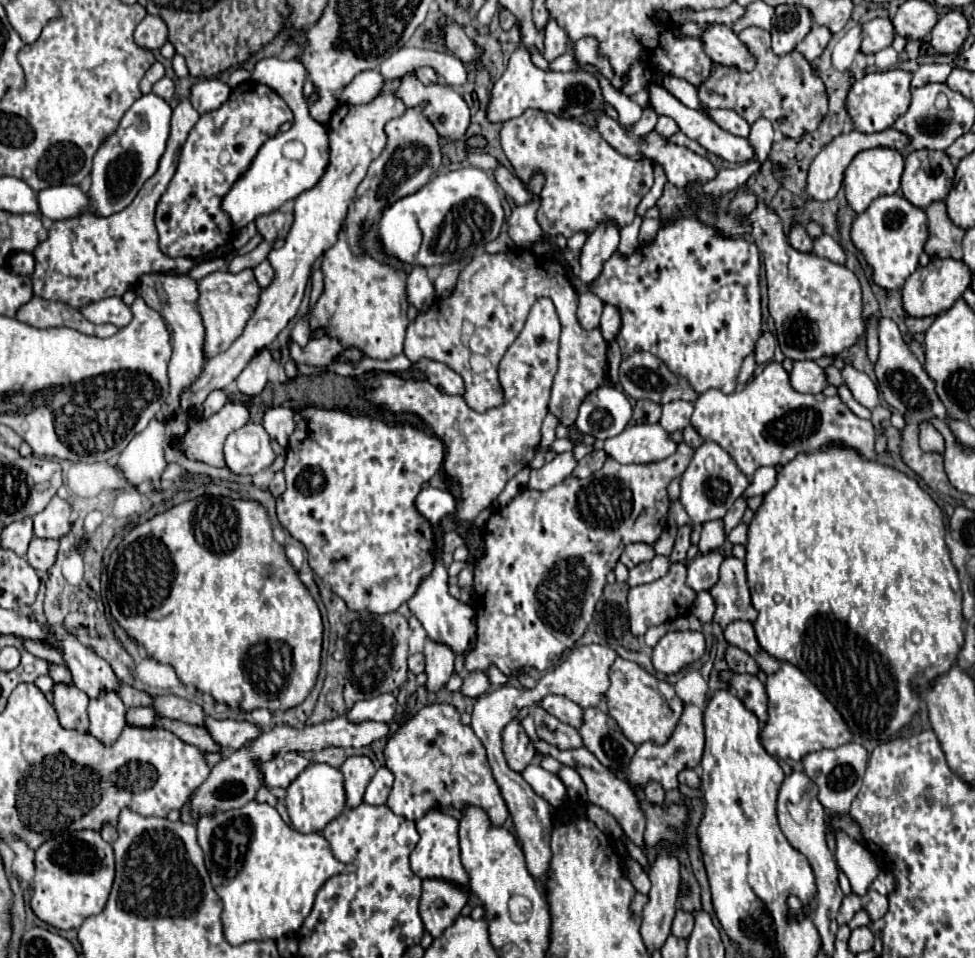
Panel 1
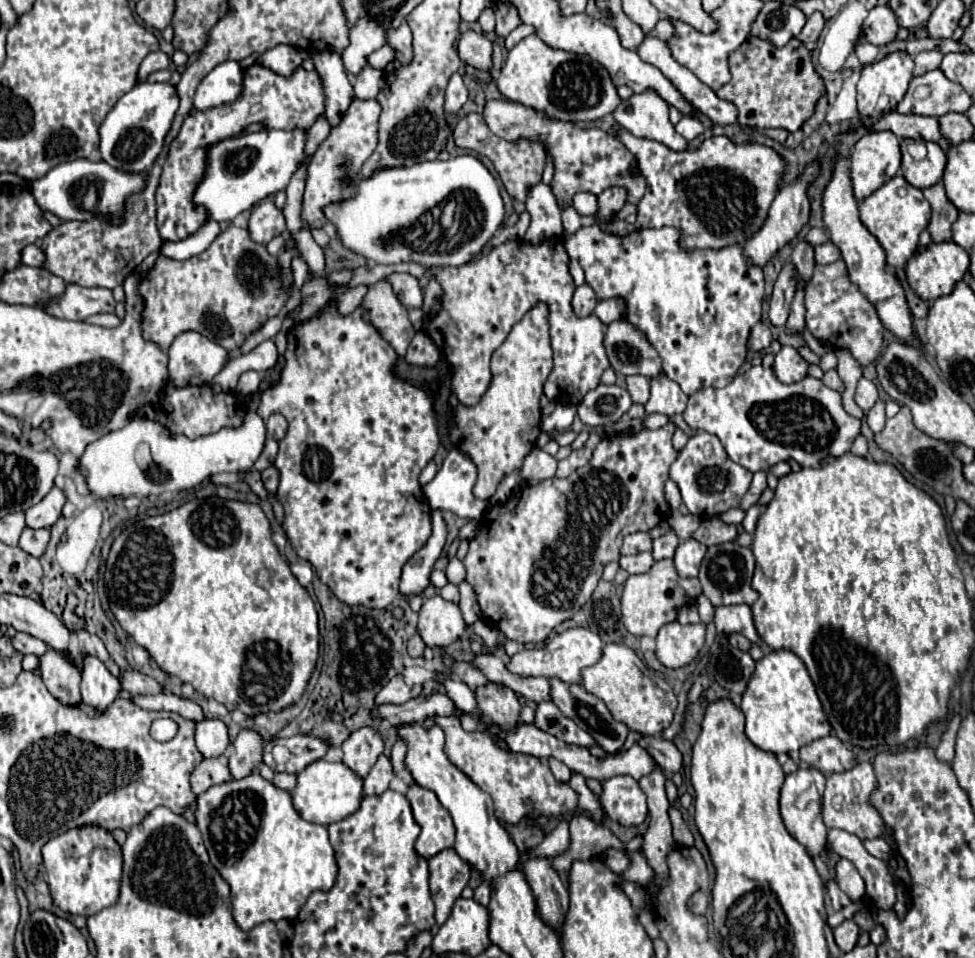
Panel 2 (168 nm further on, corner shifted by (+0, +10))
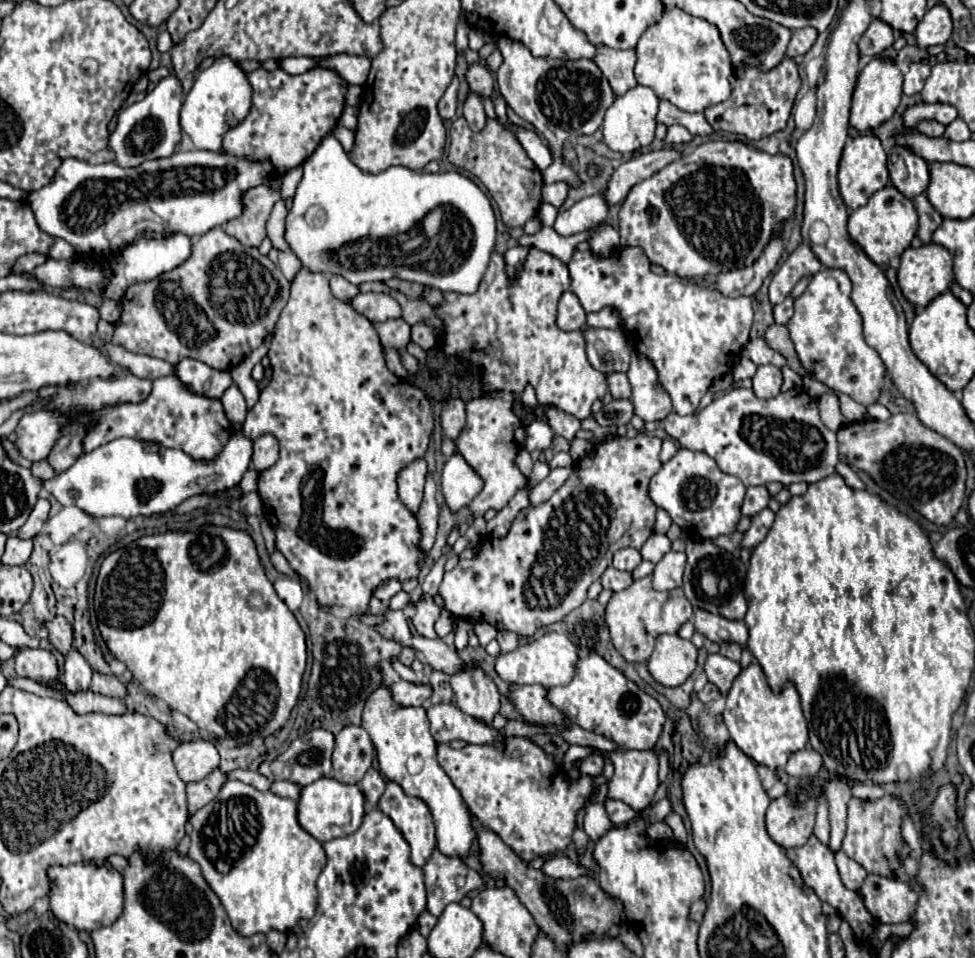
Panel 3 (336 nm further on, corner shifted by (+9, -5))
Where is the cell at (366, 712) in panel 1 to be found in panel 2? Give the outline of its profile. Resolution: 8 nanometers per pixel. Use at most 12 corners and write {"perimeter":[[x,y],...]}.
{"perimeter":[[402,675],[390,679],[378,693],[378,703],[406,703],[422,693],[422,685],[408,687]]}

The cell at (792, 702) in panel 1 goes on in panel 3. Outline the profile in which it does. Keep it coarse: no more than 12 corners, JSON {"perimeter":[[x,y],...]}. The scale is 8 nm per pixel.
{"perimeter":[[757,662],[723,712],[757,764],[785,768],[809,744],[793,684],[773,692]]}

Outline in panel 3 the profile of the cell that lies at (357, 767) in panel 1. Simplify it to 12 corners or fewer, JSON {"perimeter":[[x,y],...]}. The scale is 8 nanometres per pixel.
{"perimeter":[[365,728],[335,736],[333,772],[359,784],[373,762]]}

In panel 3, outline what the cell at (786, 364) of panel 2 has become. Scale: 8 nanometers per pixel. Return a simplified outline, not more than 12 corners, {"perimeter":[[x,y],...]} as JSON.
{"perimeter":[[759,366],[753,392],[773,398],[781,392],[781,370]]}

